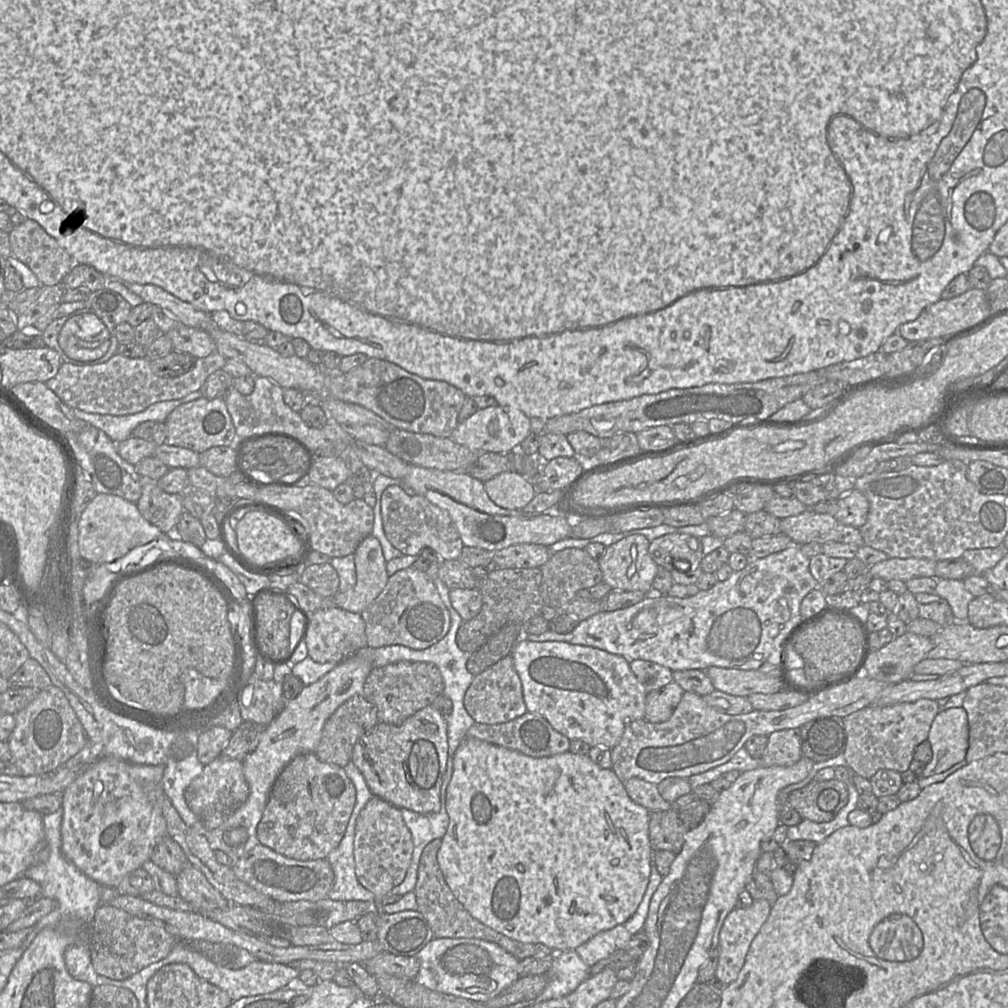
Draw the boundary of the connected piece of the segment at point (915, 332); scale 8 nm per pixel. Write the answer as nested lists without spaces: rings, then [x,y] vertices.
[[[970,287],[966,292],[958,296],[950,299],[941,298],[939,301],[929,305],[915,320],[900,325],[897,333],[908,342],[933,338],[941,340],[985,320],[995,312],[991,312],[986,291]]]

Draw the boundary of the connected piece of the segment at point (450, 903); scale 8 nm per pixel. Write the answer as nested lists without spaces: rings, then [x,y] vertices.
[[[434,839],[424,848],[420,858],[417,883],[413,890],[416,895],[417,910],[426,918],[433,931],[434,938],[477,938],[486,940],[498,944],[520,961],[531,956],[545,956],[555,953],[544,944],[523,943],[513,940],[475,919],[455,897],[445,881],[437,860],[441,844],[441,839]]]

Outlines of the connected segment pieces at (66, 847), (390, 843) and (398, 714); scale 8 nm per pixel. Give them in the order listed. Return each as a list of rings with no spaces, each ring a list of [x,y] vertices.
[[[103,755],[85,772],[80,774],[63,791],[63,817],[61,823],[62,852],[64,856],[73,863],[81,872],[101,886],[116,888],[122,879],[132,871],[141,868],[143,863],[150,860],[156,845],[167,835],[167,824],[162,813],[162,802],[166,797],[163,790],[162,780],[164,774],[164,765],[143,765],[132,764],[113,756]]]
[[[374,795],[361,810],[355,830],[354,860],[359,883],[376,897],[400,885],[411,864],[414,844],[401,809]]]
[[[398,661],[375,667],[367,677],[363,696],[378,709],[378,721],[399,725],[420,709],[431,705],[444,692],[444,680],[439,668],[429,662]]]

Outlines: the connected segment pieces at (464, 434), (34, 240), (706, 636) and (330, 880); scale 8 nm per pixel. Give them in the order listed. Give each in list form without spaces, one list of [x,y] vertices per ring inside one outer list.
[[[492,405],[478,409],[466,420],[458,423],[450,438],[477,453],[509,453],[517,451],[521,442],[535,428],[533,420],[520,410],[506,405]]]
[[[26,218],[9,232],[11,255],[24,263],[40,285],[60,285],[73,260],[35,220]]]
[[[791,545],[783,551],[759,559],[749,559],[740,571],[733,571],[724,581],[697,594],[677,598],[656,593],[647,596],[627,608],[601,611],[585,620],[567,634],[551,630],[541,635],[524,635],[531,641],[562,641],[575,645],[590,646],[620,655],[630,664],[636,659],[651,661],[674,671],[706,670],[709,667],[758,670],[774,650],[779,648],[784,636],[802,618],[800,605],[804,597],[819,587],[809,570],[809,559],[799,546]]]
[[[260,842],[238,858],[231,869],[240,880],[277,902],[318,901],[328,898],[335,879],[327,859],[303,861],[289,858]]]

